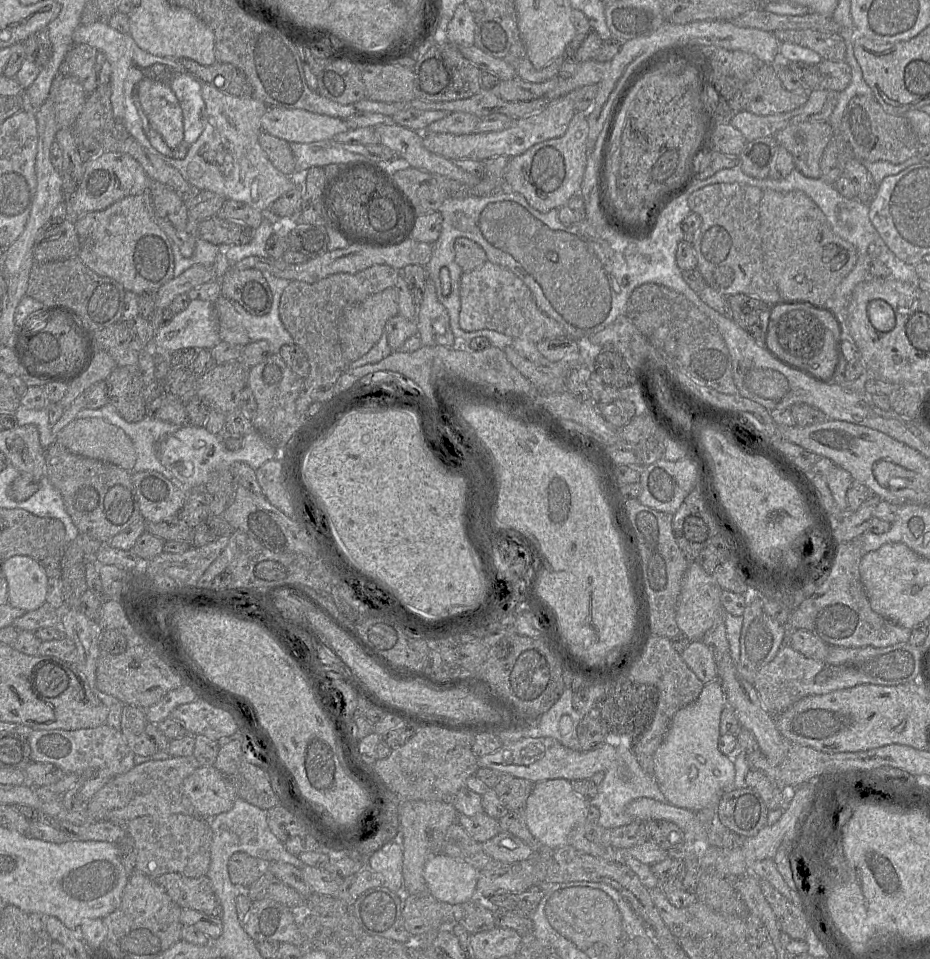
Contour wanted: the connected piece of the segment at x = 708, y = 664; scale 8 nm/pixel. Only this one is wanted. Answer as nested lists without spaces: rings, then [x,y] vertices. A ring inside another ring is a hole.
[[[692,640],[680,655],[702,683],[718,680],[713,653],[701,640]]]

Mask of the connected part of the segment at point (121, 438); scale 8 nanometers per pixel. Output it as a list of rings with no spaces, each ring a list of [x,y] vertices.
[[[102,418],[74,419],[59,432],[56,442],[74,454],[108,462],[127,471],[133,471],[136,463],[136,451],[132,440],[121,428]]]

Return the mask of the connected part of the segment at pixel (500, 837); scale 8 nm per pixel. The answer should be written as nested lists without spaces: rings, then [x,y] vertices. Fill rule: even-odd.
[[[500,832],[493,838],[483,842],[483,851],[494,860],[503,863],[516,863],[527,860],[535,854],[523,840],[510,834],[509,832]]]

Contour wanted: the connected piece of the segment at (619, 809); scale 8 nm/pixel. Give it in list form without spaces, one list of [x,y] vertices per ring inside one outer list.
[[[608,733],[606,743],[614,746],[617,751],[617,768],[609,768],[605,772],[602,783],[597,786],[598,793],[588,805],[595,806],[600,811],[597,824],[606,830],[631,824],[634,820],[626,814],[626,806],[638,798],[651,798],[660,802],[667,802],[660,791],[654,775],[647,774],[636,759],[633,748],[630,747],[626,735]]]

